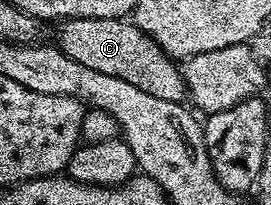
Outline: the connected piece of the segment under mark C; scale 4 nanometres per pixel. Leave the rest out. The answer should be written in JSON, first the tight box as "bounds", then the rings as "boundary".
{"bounds":[54,18,188,102],"boundary":[[[69,18],[58,23],[59,31],[56,32],[54,41],[59,49],[69,56],[69,60],[77,60],[77,64],[85,64],[85,68],[94,68],[97,72],[105,72],[105,76],[117,76],[117,80],[126,80],[128,84],[134,84],[136,88],[141,88],[141,92],[149,92],[149,96],[158,96],[160,100],[173,100],[174,102],[183,102],[188,97],[187,85],[183,79],[182,69],[177,65],[176,59],[170,58],[160,46],[155,43],[147,34],[141,32],[134,24],[134,21],[124,20],[122,18]]]}

